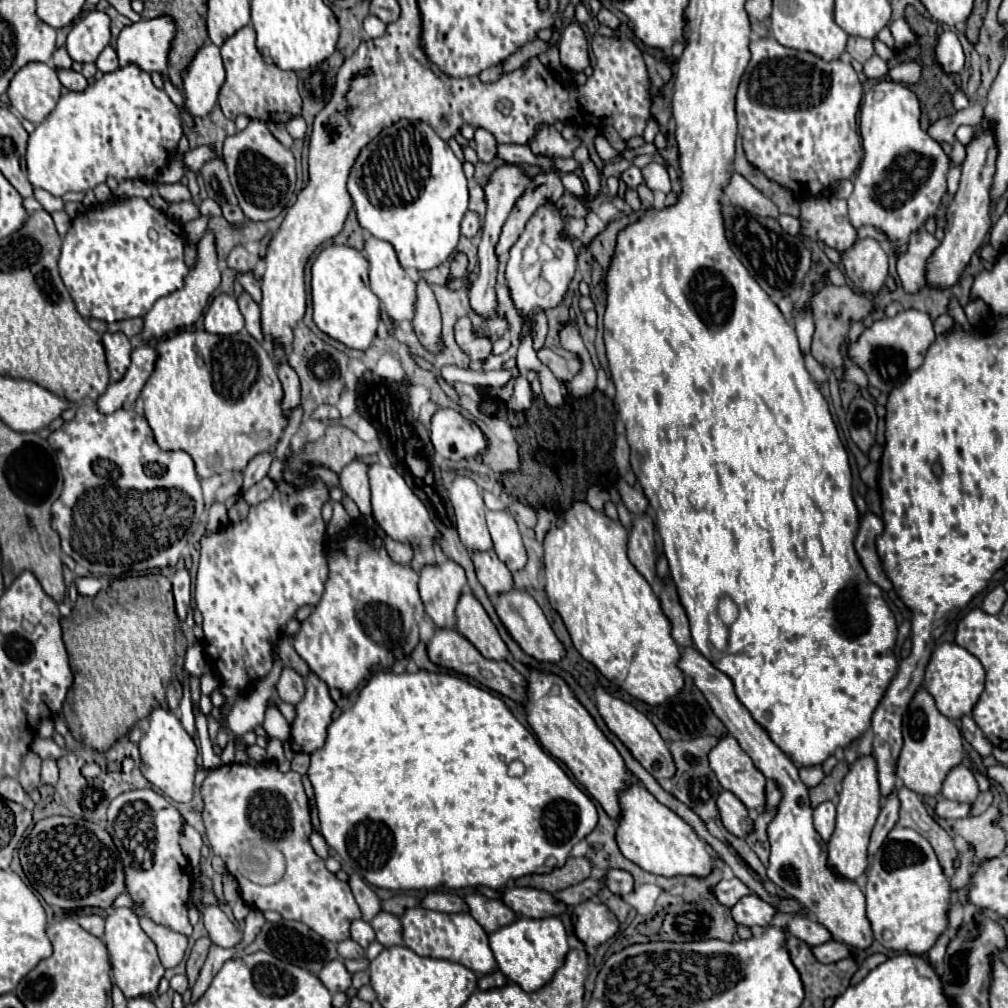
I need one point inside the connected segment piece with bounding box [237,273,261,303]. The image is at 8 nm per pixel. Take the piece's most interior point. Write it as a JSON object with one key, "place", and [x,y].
{"place":[250,284]}

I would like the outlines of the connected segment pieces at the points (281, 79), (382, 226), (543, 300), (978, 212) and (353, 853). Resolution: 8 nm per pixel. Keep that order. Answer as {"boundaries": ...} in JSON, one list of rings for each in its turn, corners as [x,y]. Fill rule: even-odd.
{"boundaries":[[[[241,27],[233,37],[221,45],[221,55],[227,71],[225,85],[219,93],[219,105],[225,117],[235,119],[237,115],[247,115],[249,119],[259,119],[265,123],[287,123],[301,113],[301,95],[297,91],[297,75],[293,71],[283,71],[275,65],[267,65],[255,47],[253,27]]],[[[401,119],[383,129],[373,141],[369,141],[361,149],[355,165],[351,167],[347,189],[351,193],[359,225],[367,229],[373,237],[391,243],[403,269],[433,269],[447,261],[449,255],[455,251],[461,235],[459,223],[467,211],[469,201],[467,179],[461,161],[455,157],[447,141],[443,141],[425,121]]],[[[545,205],[539,207],[509,251],[509,263],[505,271],[507,285],[511,289],[515,305],[525,315],[533,315],[537,309],[555,307],[563,299],[563,293],[567,291],[569,281],[575,275],[577,255],[563,231],[563,223],[565,219],[555,209]]],[[[985,119],[977,127],[971,143],[965,147],[967,157],[961,165],[961,183],[953,197],[953,203],[947,209],[947,225],[945,237],[927,265],[927,283],[931,287],[951,287],[961,277],[961,271],[969,263],[971,255],[979,249],[981,241],[991,229],[991,187],[995,175],[995,159],[997,159],[997,143],[993,135],[993,125]]],[[[418,670],[417,673],[401,673],[401,675],[397,673],[373,675],[367,681],[367,685],[361,689],[357,703],[329,723],[325,745],[311,753],[309,779],[315,791],[321,833],[327,845],[337,853],[337,857],[345,865],[349,865],[355,873],[359,873],[367,883],[383,889],[393,889],[393,891],[411,891],[411,889],[437,891],[439,887],[463,889],[463,887],[479,887],[479,885],[499,889],[509,879],[519,879],[531,873],[547,873],[547,871],[553,871],[555,867],[563,867],[573,845],[585,839],[597,825],[597,809],[591,797],[585,795],[567,777],[561,765],[537,743],[533,733],[515,719],[515,715],[507,709],[507,705],[493,693],[448,672]],[[513,759],[523,761],[525,765],[523,777],[511,779],[507,775],[507,765]]]]}

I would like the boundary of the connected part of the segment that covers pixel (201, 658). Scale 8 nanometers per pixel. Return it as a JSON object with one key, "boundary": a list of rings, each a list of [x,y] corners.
{"boundary":[[[191,645],[187,649],[187,661],[185,661],[185,671],[189,675],[195,675],[195,677],[201,677],[203,673],[209,673],[211,667],[207,663],[207,655],[203,653],[201,645]]]}

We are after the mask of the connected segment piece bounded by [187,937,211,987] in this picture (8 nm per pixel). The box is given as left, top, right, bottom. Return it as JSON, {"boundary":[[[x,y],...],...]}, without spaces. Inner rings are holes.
{"boundary":[[[201,937],[195,941],[191,953],[189,953],[189,959],[187,959],[187,977],[189,977],[189,987],[193,987],[205,959],[207,959],[207,951],[209,951],[209,945],[211,945],[211,939],[209,937]]]}

